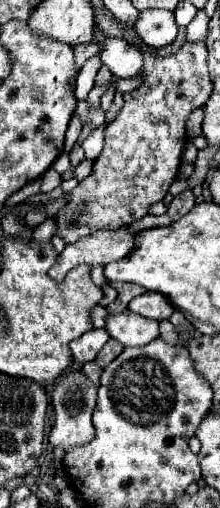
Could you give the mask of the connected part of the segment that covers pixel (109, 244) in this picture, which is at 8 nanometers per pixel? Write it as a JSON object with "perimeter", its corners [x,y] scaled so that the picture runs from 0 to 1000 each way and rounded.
{"perimeter":[[[536,449],[536,453],[482,453],[482,457],[427,457],[418,465],[391,465],[318,484],[291,488],[291,496],[264,504],[245,524],[227,528],[227,547],[255,555],[282,555],[300,539],[345,528],[355,520],[400,524],[473,524],[527,512],[555,512],[600,492],[609,461]]]}

